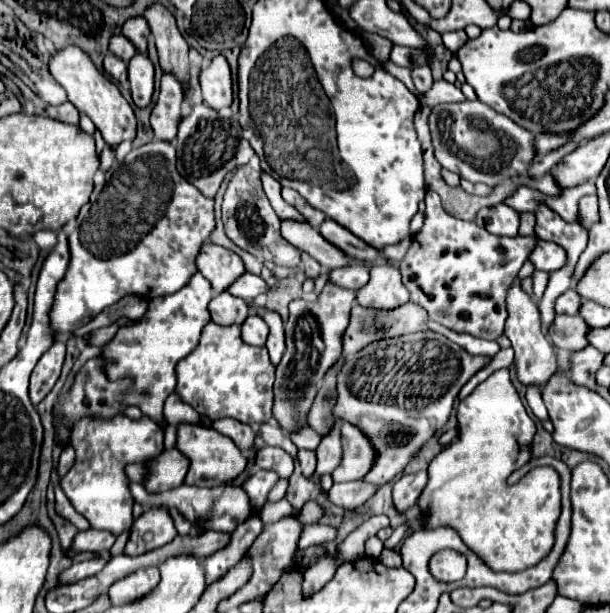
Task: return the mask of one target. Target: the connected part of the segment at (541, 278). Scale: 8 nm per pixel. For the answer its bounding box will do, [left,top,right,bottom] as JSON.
[533,270,549,300]

